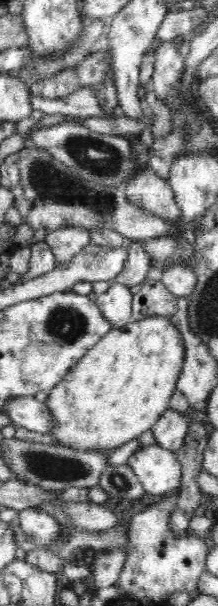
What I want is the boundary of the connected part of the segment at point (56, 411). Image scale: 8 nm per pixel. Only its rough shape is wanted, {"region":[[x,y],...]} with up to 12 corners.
{"region":[[167,316],[113,328],[45,401],[57,445],[111,453],[169,409]]}

